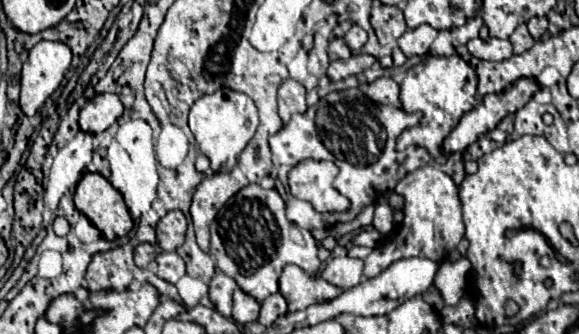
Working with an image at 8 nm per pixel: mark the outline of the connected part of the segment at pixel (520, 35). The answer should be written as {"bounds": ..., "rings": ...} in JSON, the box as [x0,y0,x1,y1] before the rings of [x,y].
{"bounds":[510,24,536,54],"rings":[[[520,24],[520,26],[514,30],[514,34],[510,36],[510,42],[512,42],[512,46],[514,46],[514,54],[522,54],[522,52],[526,52],[528,48],[532,48],[536,40],[530,36],[526,24]]]}

